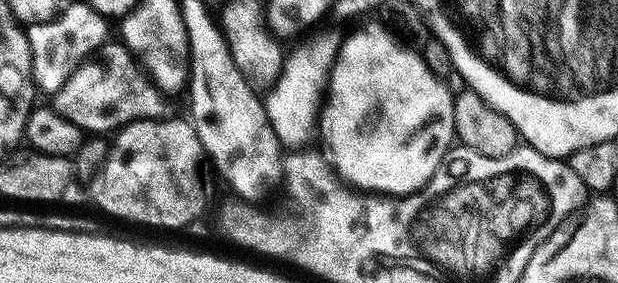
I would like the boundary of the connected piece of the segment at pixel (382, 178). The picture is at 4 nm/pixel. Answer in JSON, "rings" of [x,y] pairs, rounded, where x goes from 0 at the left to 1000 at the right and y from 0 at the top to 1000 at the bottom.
{"rings":[[[602,74],[597,88],[589,88],[584,102],[571,110],[565,131],[558,127],[550,152],[550,173],[544,184],[544,216],[537,230],[537,258],[531,272],[531,307],[528,318],[528,367],[515,417],[516,466],[524,466],[524,484],[531,495],[531,512],[537,523],[534,565],[542,594],[544,615],[550,622],[552,640],[561,647],[576,675],[600,675],[608,689],[633,689],[636,700],[659,696],[663,682],[673,682],[684,668],[709,604],[709,590],[718,580],[725,530],[733,523],[735,488],[738,481],[738,449],[735,442],[735,364],[736,339],[725,318],[718,279],[704,272],[696,251],[696,237],[686,216],[684,184],[665,173],[660,159],[652,159],[631,106],[612,78]]]}

